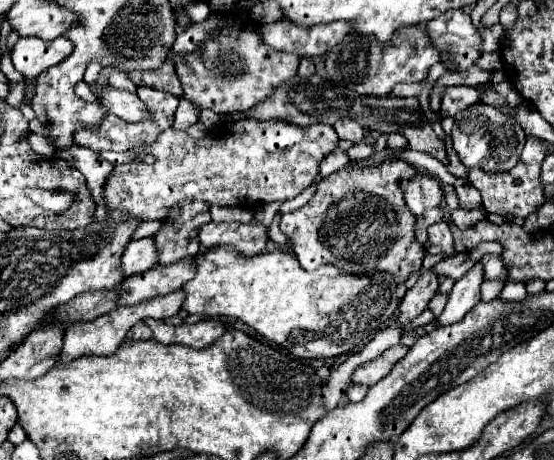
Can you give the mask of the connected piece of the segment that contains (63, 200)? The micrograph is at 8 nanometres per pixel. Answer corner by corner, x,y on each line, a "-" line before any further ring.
26,189
24,191
34,203
38,203
44,209
50,211
64,211
72,205
74,197
68,193
58,193
58,191
44,191
44,189

